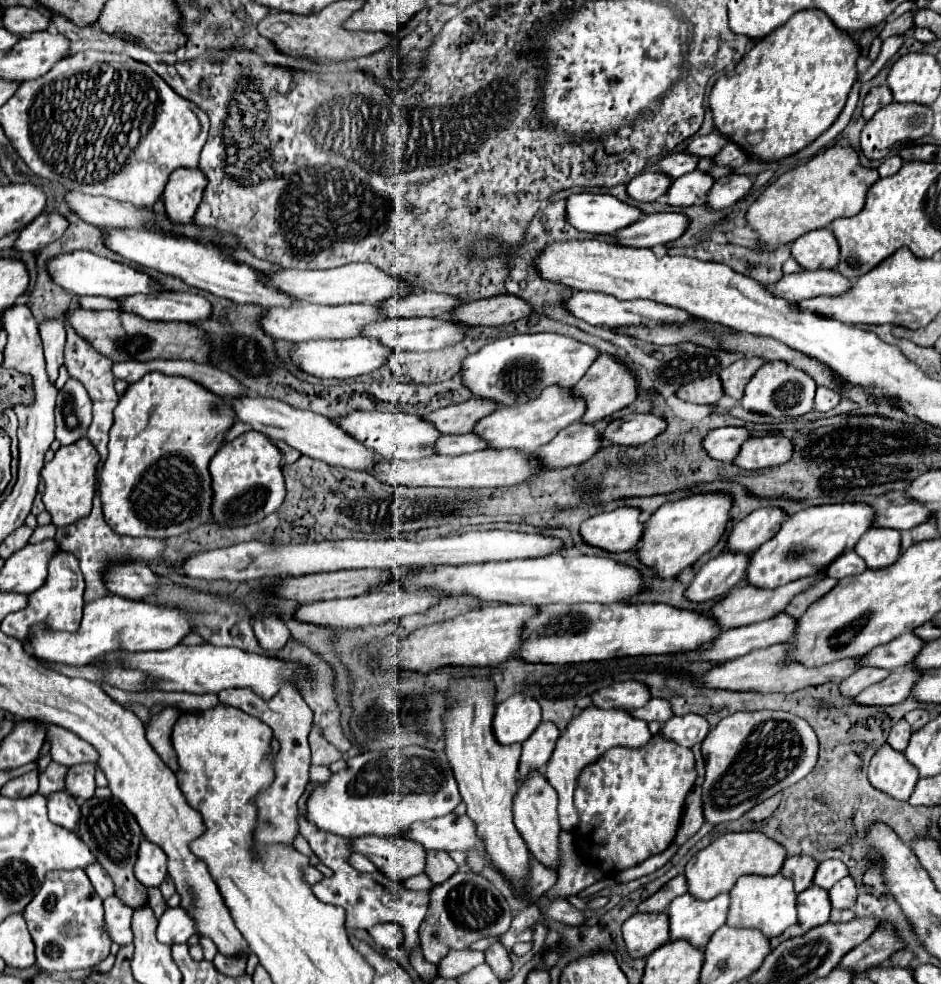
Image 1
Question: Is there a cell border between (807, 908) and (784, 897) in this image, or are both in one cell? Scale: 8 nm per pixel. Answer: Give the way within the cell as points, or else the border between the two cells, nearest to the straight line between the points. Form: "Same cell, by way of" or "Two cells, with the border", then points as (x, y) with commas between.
Two cells, with the border (770, 940), (778, 937), (778, 935), (781, 935), (788, 927), (791, 927), (792, 925), (796, 924), (797, 894)

